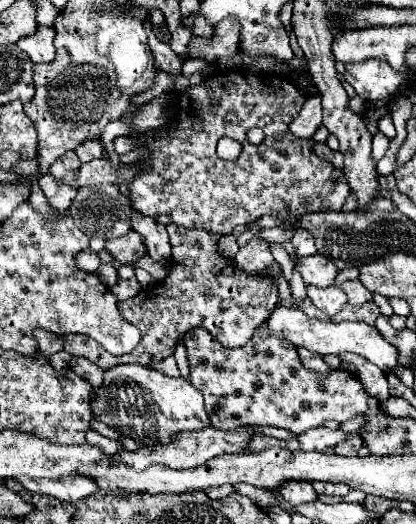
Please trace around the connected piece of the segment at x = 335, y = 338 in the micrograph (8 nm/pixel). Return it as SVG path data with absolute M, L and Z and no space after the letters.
M280 304L274 308L274 312L266 320L266 324L268 324L270 334L274 334L278 338L286 338L296 348L304 346L304 348L308 348L312 352L320 352L320 354L340 354L340 352L348 350L348 352L364 356L366 360L380 366L382 370L388 366L396 366L396 356L398 356L396 348L392 344L388 344L374 326L368 326L364 322L338 322L338 324L322 322L316 318L308 318L298 308L288 308L288 306Z

